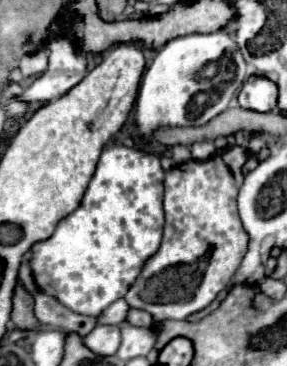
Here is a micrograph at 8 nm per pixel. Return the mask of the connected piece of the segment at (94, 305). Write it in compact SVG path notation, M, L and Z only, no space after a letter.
M123 144L107 146L101 152L97 170L85 190L85 196L75 212L65 216L47 242L35 244L29 258L35 284L41 292L57 298L63 306L77 314L99 316L115 300L123 298L147 260L159 250L163 232L163 178L165 172L155 154Z

